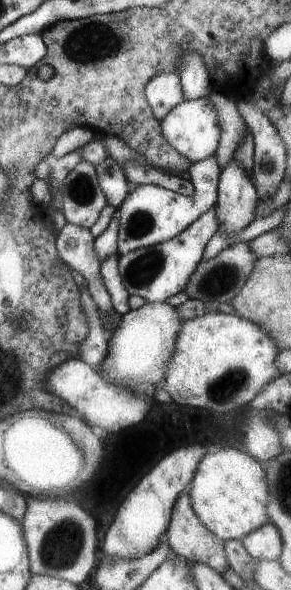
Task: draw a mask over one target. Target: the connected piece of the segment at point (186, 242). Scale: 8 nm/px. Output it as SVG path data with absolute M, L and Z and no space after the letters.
M209 208L203 215L200 215L189 227L185 228L179 235L169 241L160 243L153 247L144 247L135 251L119 255L118 263L125 289L131 296L139 296L147 303L173 301L180 296L197 269L197 265L203 260L209 240L219 229L219 217L217 211Z

